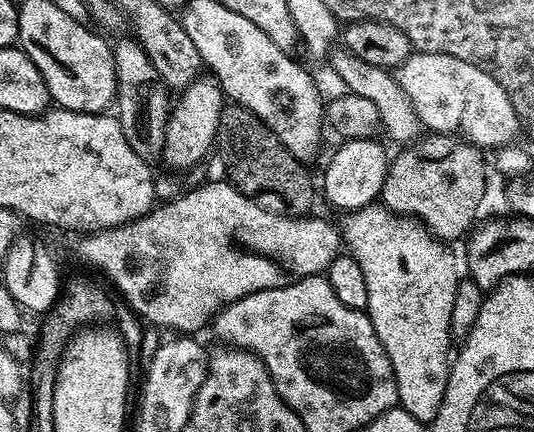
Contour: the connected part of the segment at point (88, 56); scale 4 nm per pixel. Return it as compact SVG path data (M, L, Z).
M87 26L78 29L74 37L66 37L66 49L58 53L54 45L50 45L48 55L55 57L60 63L70 65L72 75L56 73L56 67L48 67L52 75L42 75L44 83L50 92L50 100L57 108L71 109L74 113L100 113L109 110L115 104L118 95L118 80L116 79L116 63L111 42L101 32L91 31Z

